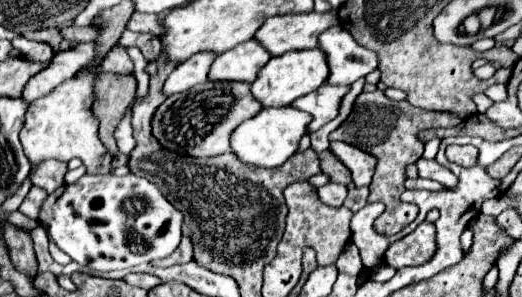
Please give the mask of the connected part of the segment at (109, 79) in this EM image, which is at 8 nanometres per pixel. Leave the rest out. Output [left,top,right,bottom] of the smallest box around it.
[93,66,137,160]

